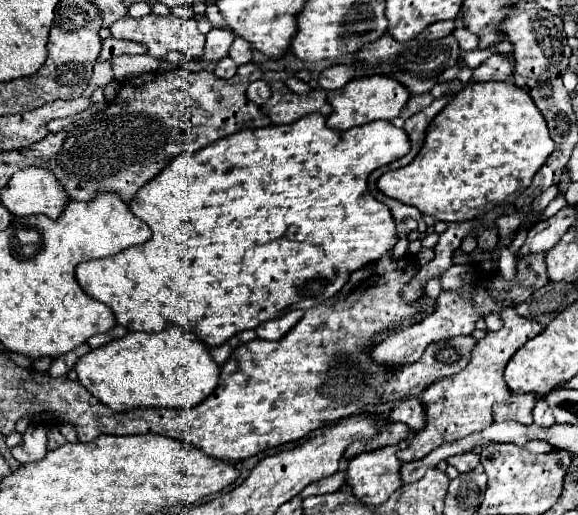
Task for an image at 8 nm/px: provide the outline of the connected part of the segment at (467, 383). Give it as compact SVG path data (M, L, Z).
M502 307L500 317L504 321L502 329L498 331L488 331L486 337L482 337L470 355L470 361L464 371L452 377L442 377L434 381L424 393L422 393L422 403L428 413L428 423L422 431L414 433L412 441L408 443L406 449L398 451L400 461L416 461L428 455L432 449L444 445L444 443L454 443L460 441L462 437L468 437L470 433L478 433L492 425L492 405L506 399L510 395L508 385L504 383L504 367L506 361L532 337L536 337L542 331L542 325L536 321L518 317L512 307Z

